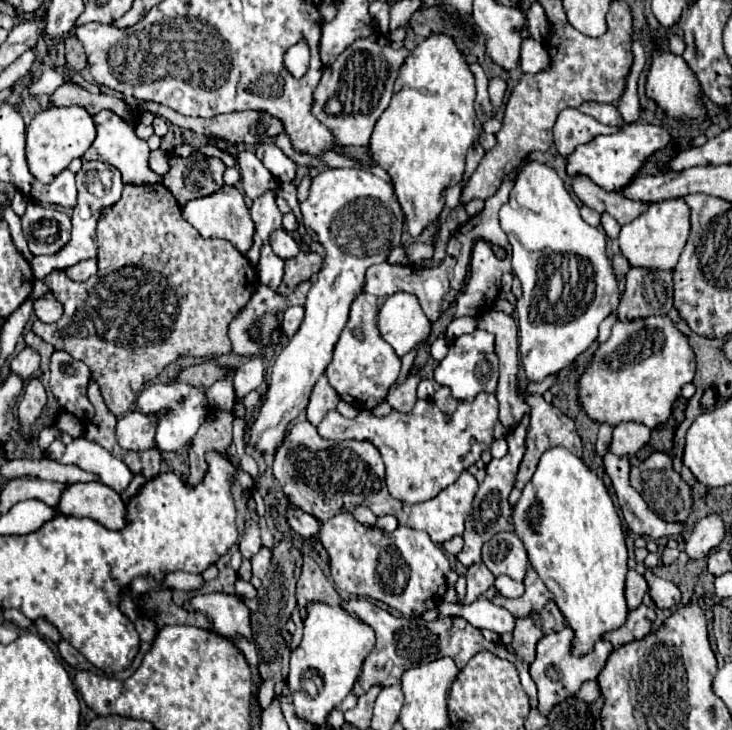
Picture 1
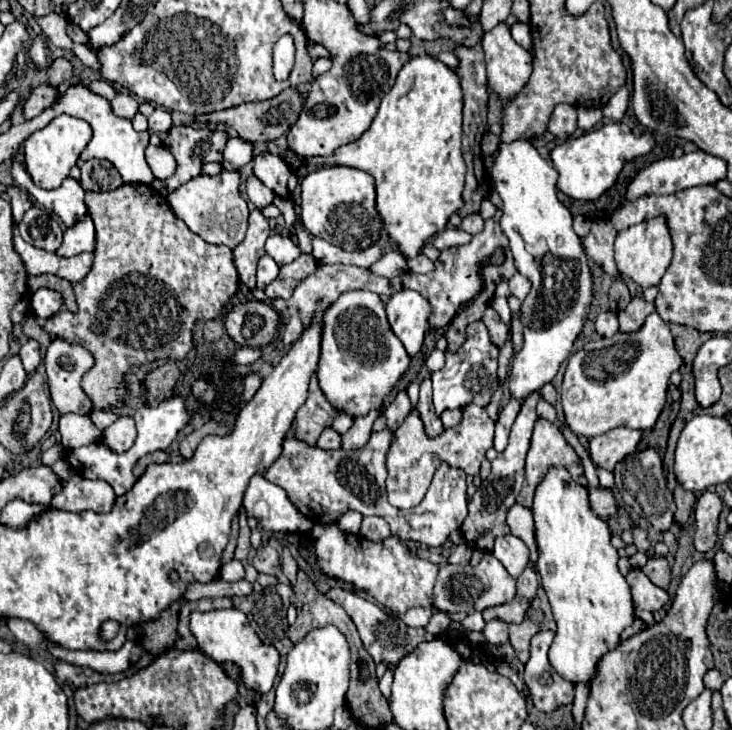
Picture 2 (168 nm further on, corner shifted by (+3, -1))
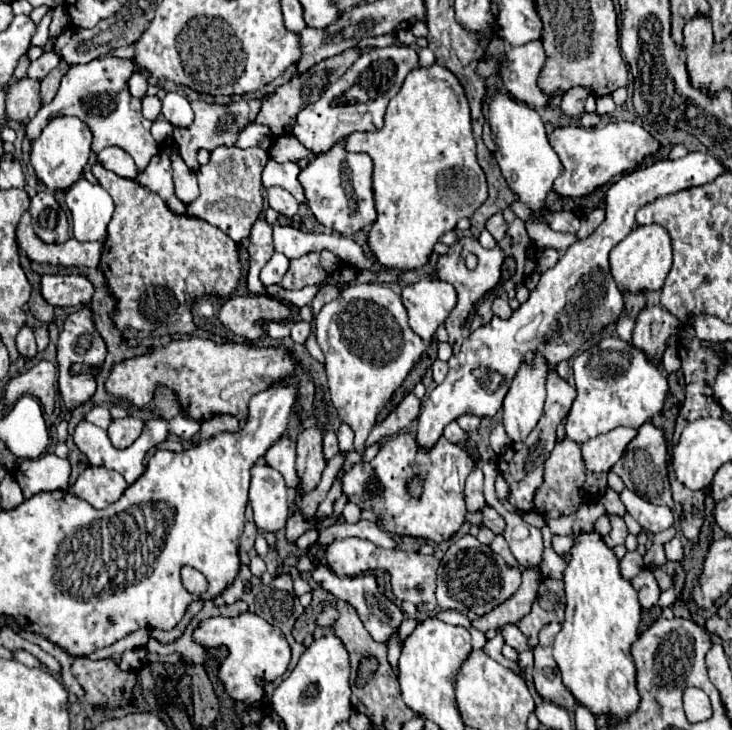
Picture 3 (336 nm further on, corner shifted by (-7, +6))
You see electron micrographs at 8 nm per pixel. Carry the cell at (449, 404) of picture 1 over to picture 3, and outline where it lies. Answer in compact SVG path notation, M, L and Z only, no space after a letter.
M466 414L466 416L460 416L458 418L458 424L466 432L476 432L480 428L480 418L478 416L472 416L472 414Z

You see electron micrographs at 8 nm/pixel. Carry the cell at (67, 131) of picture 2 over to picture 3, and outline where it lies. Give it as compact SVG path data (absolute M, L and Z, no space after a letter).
M74 116L54 118L42 130L40 138L32 142L30 162L34 166L38 180L42 180L46 184L46 188L50 188L50 190L68 190L82 176L82 170L88 164L90 144L92 144L92 132L82 120L78 120Z

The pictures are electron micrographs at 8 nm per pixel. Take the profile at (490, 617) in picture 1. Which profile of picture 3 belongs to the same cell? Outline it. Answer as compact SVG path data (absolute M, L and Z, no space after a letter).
M508 624L508 626L504 626L504 628L502 628L502 634L504 634L506 644L510 644L516 652L524 652L524 650L528 650L528 648L530 648L530 646L528 646L528 642L526 642L526 636L518 630L518 626Z

